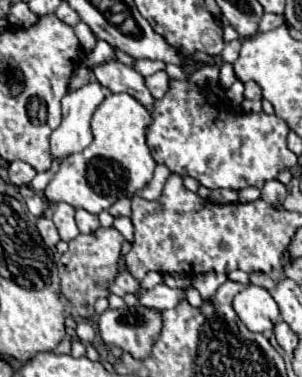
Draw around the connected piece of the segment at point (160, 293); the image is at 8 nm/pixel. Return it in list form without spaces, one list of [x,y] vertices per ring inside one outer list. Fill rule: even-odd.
[[[157,284],[151,290],[141,290],[137,294],[137,300],[141,306],[145,308],[153,308],[153,310],[165,310],[165,308],[173,308],[181,298],[185,298],[183,290],[173,290],[165,284]]]

